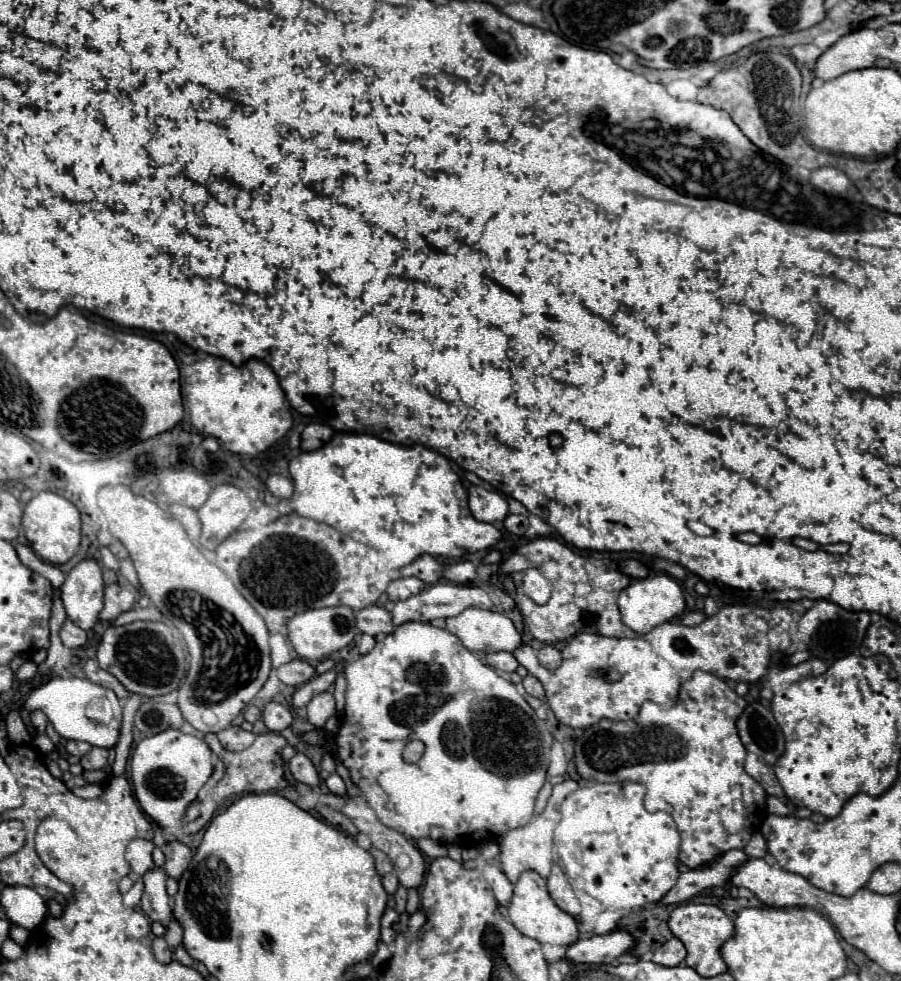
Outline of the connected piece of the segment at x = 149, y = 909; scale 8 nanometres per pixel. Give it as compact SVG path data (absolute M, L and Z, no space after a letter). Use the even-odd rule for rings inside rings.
M151 869L145 873L145 893L141 899L141 909L151 921L161 921L163 925L171 919L171 907L169 897L165 891L165 871L163 869Z

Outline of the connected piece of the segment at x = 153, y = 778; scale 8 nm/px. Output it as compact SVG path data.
M167 729L143 739L129 760L131 782L141 809L159 827L179 827L187 807L197 799L199 789L213 775L213 753L209 745L195 735Z

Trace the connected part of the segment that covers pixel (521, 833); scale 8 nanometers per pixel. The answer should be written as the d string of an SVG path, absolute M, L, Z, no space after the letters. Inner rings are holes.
M567 779L559 785L555 785L553 795L549 797L549 803L541 815L533 817L525 827L507 831L501 837L501 843L499 843L499 847L501 847L501 869L511 883L515 883L523 871L537 871L543 879L549 877L551 867L553 867L553 831L559 823L559 805L575 789L577 789L577 783L573 779Z

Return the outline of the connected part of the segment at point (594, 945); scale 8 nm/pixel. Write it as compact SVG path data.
M613 931L607 935L597 935L593 939L579 939L567 947L565 959L569 963L613 963L619 955L633 947L633 939L627 931Z

